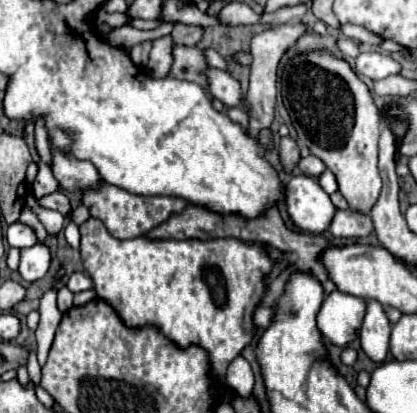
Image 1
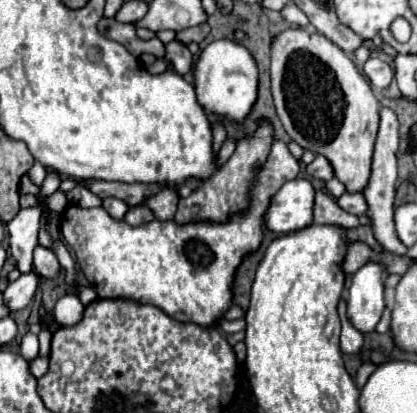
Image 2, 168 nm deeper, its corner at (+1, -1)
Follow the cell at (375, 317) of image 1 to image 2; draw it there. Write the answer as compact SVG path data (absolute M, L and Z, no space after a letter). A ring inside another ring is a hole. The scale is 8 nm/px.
M369 262L353 274L347 300L347 318L361 334L369 334L375 332L383 308L383 270L379 264Z

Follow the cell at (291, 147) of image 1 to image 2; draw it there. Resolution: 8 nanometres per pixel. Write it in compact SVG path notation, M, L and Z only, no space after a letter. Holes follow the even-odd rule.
M281 140L273 142L271 154L257 174L257 186L251 192L251 208L247 214L233 216L227 224L213 224L213 222L199 222L199 224L185 224L177 226L173 220L159 222L153 220L143 226L129 226L127 222L113 220L101 206L99 208L81 208L77 204L67 206L61 218L61 234L67 244L75 250L77 264L89 284L93 284L99 298L123 298L137 304L151 304L161 308L169 318L183 322L183 324L197 324L203 328L211 328L217 324L229 306L233 304L233 278L243 262L243 258L255 250L259 250L263 240L263 218L269 208L271 198L275 192L287 182L297 178L299 174L299 160L289 152L287 144Z

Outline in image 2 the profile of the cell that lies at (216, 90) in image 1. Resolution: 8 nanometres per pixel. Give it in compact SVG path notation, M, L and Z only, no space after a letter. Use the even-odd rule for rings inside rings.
M173 40L167 44L167 60L173 64L173 70L177 74L189 74L193 70L193 56L187 50L185 44Z

